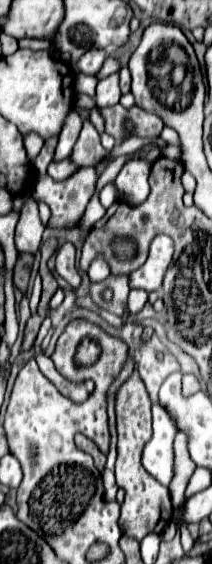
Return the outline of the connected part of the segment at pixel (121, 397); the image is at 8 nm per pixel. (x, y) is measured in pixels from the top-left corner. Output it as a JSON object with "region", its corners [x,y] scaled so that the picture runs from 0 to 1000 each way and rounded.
{"region":[[[632,663],[566,684],[547,695],[547,762],[557,762],[557,816],[547,816],[547,855],[594,869],[594,883],[575,890],[566,936],[594,950],[670,957],[689,947],[755,947],[774,933],[811,922],[811,894],[792,883],[792,869],[717,848],[670,819],[670,794],[717,773],[717,734],[708,734],[708,706],[689,699],[679,677]]]}

